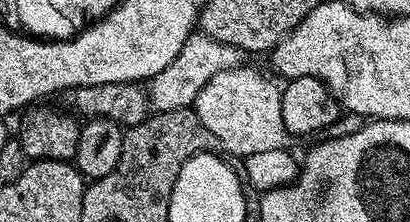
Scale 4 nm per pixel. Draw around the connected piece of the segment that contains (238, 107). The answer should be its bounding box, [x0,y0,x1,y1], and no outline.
[193,65,293,158]

